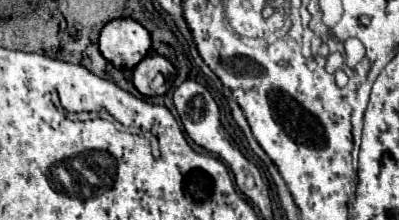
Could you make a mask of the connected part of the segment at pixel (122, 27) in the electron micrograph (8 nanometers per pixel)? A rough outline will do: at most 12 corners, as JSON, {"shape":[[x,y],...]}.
{"shape":[[134,19],[100,33],[102,55],[118,69],[136,67],[150,33]]}

